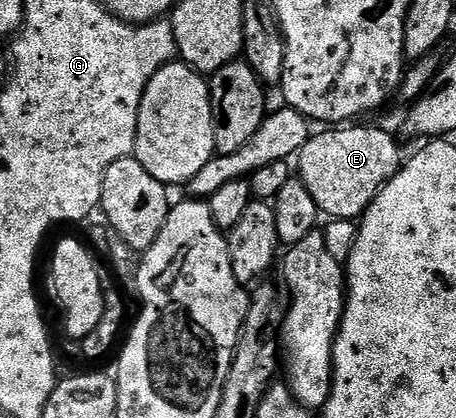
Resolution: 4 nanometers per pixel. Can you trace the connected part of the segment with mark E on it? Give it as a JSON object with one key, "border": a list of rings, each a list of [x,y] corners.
{"border":[[[335,126],[330,130],[319,130],[323,132],[316,131],[314,135],[312,135],[311,139],[305,142],[305,146],[300,150],[297,157],[297,163],[299,163],[299,168],[297,164],[298,179],[303,181],[303,185],[307,190],[309,190],[309,194],[313,194],[313,202],[317,202],[320,213],[322,213],[324,217],[333,220],[355,220],[356,218],[362,217],[364,210],[371,205],[376,194],[378,194],[378,192],[380,192],[380,190],[384,188],[397,173],[399,173],[399,169],[401,167],[401,156],[399,160],[399,144],[390,136],[389,133],[386,132],[385,129],[355,127],[359,126]]]}

